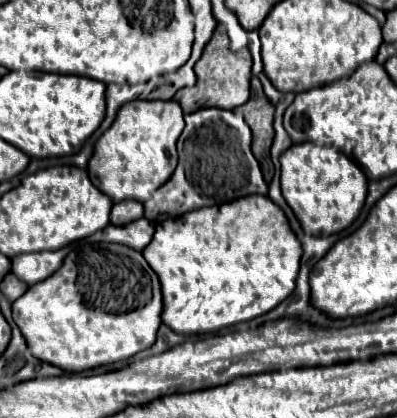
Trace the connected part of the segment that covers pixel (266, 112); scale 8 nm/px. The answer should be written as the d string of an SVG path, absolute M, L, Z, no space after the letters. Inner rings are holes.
M257 77L251 79L249 101L245 105L237 107L235 113L243 115L247 125L251 127L251 131L253 131L253 155L261 163L265 179L271 181L275 169L273 169L273 163L271 163L271 157L269 157L269 149L271 149L271 143L273 143L273 135L275 135L275 131L273 131L275 107L271 105L267 95L263 93L261 81Z

